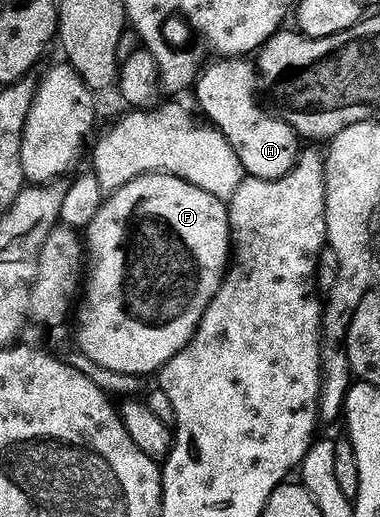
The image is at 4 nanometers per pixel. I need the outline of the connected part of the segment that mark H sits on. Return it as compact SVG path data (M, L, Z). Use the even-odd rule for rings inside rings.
M217 58L214 61L200 69L195 81L197 104L205 111L204 119L225 136L248 175L264 180L278 180L280 176L288 175L297 165L299 137L292 125L257 105L257 96L253 93L257 86L259 88L257 68L250 61L248 64L245 58Z

